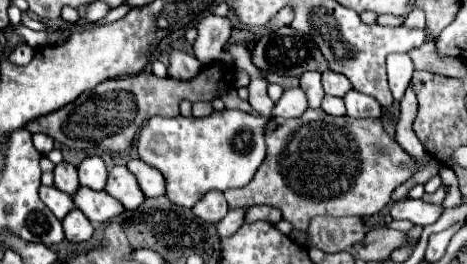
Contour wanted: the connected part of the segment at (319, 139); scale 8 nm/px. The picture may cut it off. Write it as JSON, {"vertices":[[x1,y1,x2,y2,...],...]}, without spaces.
{"vertices":[[307,109,297,119,271,117,265,131,265,143,267,155,251,179,251,185,245,185,243,189,227,189,225,199,231,209,247,209,251,205,277,207,283,213,283,219,297,231,305,231,315,215,371,217,381,213,389,205,391,193,421,169,421,163,407,155,407,151,387,135,381,119,351,119,347,115,333,117,323,109]]}

